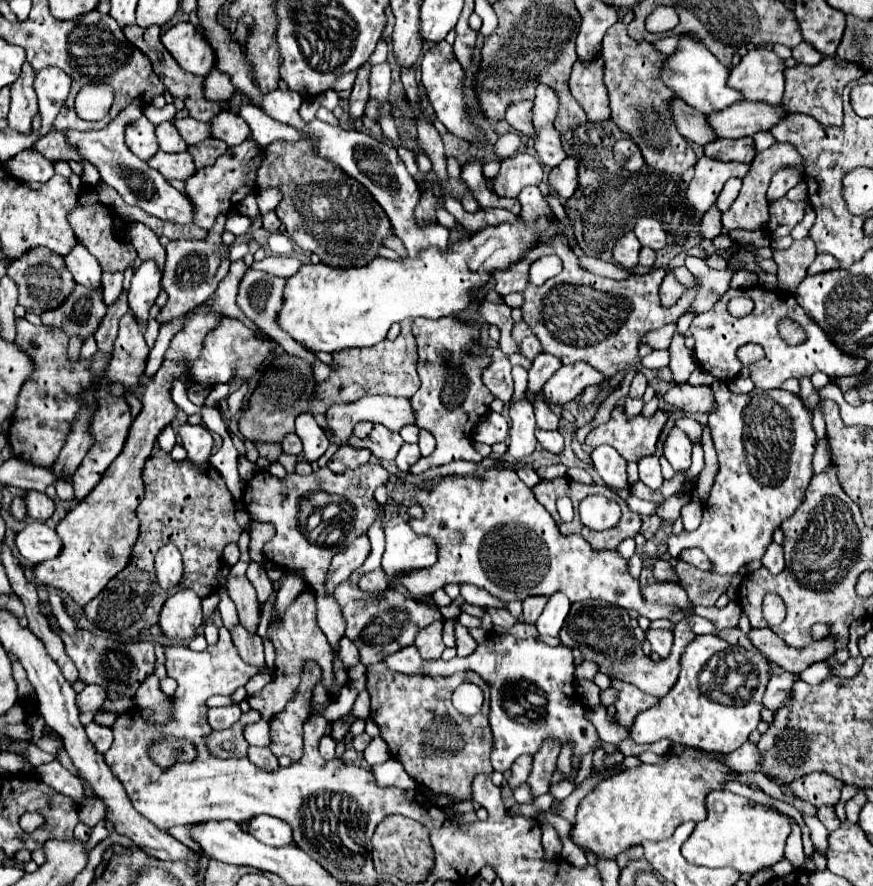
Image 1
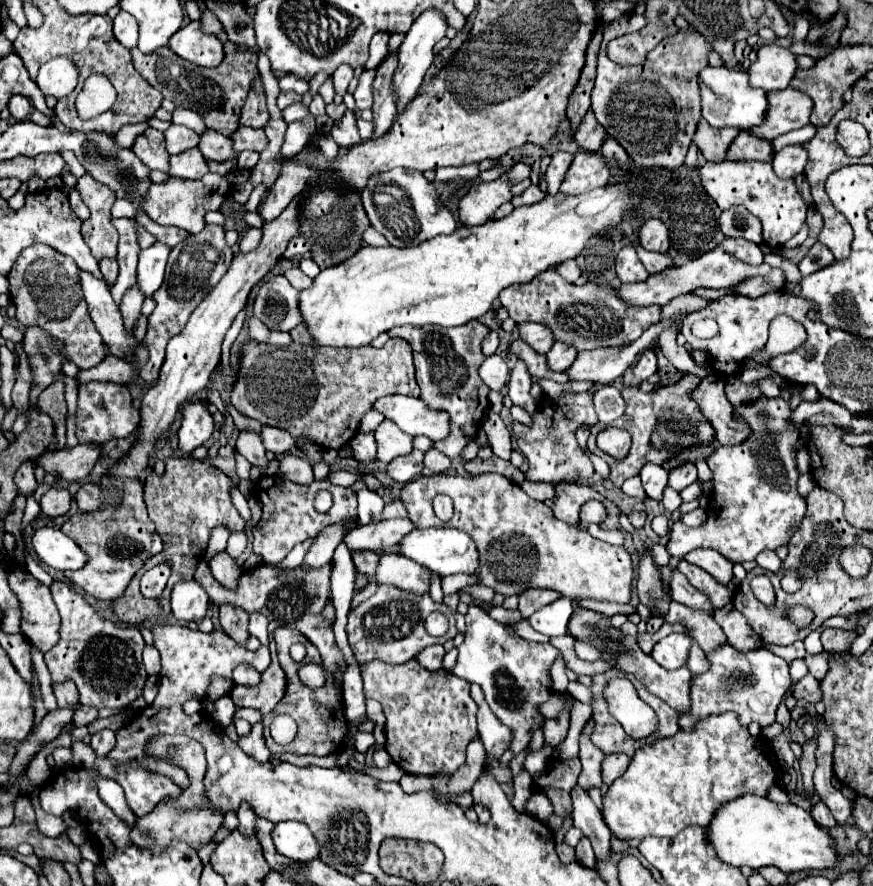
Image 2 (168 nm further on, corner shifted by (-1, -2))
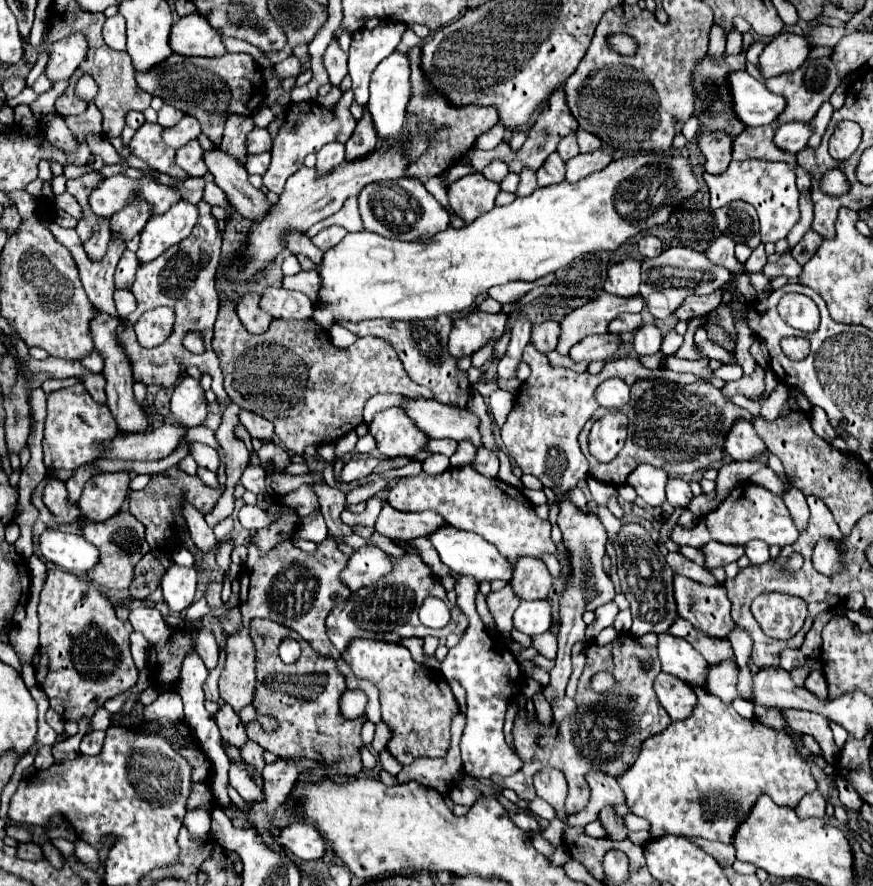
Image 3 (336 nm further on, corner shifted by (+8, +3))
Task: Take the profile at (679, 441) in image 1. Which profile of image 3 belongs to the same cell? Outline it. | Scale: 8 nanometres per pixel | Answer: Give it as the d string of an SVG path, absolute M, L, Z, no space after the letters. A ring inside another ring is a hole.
M683 478L667 480L667 500L671 506L687 506L691 500L691 488Z

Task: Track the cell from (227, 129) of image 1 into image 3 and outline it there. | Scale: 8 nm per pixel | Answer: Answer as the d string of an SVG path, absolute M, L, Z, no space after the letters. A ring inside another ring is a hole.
M253 128L249 134L247 134L247 152L249 154L261 154L261 152L267 152L271 150L271 136L265 128Z

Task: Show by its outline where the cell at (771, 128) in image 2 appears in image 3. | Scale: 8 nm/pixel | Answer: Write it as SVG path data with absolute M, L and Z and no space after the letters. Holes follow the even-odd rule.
M819 58L819 60L807 60L799 70L791 72L791 74L783 74L783 76L775 76L775 78L769 78L765 82L767 90L775 92L775 94L781 94L785 100L787 100L787 108L779 114L777 118L777 124L785 124L785 122L809 122L819 106L831 98L831 94L835 92L835 88L839 84L845 84L847 80L841 80L837 74L835 74L835 66L831 64L829 58Z

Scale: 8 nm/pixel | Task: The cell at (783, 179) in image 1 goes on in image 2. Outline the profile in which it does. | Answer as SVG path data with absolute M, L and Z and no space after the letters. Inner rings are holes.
M788 145L774 153L774 171L778 177L796 177L804 171L804 165L808 161L808 153L802 145Z

